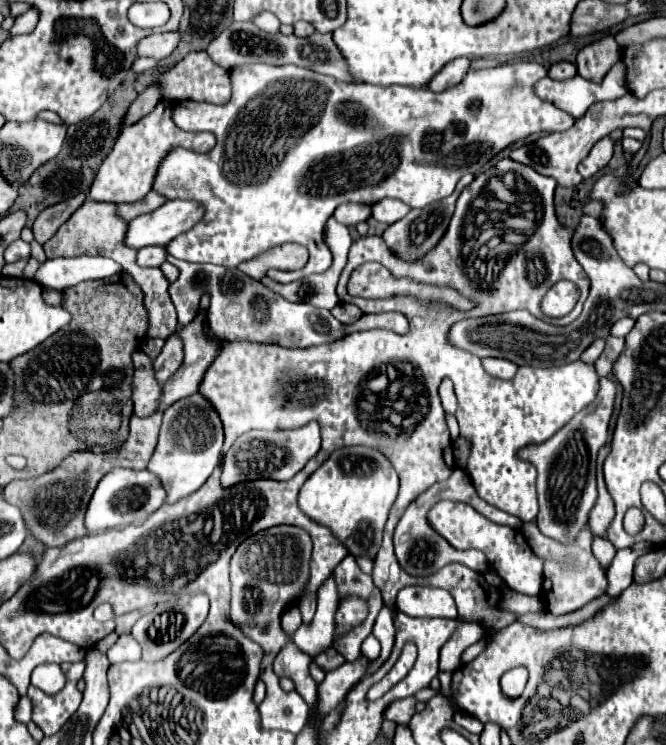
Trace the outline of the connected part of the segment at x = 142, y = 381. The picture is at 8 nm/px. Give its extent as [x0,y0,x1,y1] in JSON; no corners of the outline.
[132,351,162,417]

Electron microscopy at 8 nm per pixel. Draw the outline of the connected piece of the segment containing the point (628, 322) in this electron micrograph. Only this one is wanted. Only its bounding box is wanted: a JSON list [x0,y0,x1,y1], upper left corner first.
[610,317,634,337]

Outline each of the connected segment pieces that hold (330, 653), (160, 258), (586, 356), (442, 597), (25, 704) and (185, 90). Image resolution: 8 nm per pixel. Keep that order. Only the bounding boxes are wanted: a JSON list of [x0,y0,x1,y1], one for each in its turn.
[[314,647,344,671],[138,245,168,267],[582,339,606,363],[396,587,462,621],[16,695,32,725],[158,51,232,105]]

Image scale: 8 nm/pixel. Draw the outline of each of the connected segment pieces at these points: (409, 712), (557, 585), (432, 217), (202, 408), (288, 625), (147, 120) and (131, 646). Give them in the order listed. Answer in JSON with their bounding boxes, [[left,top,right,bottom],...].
[[384,697,416,725],[522,523,608,615],[382,175,474,263],[148,393,224,503],[282,607,302,633],[90,101,216,203],[108,633,142,663]]

